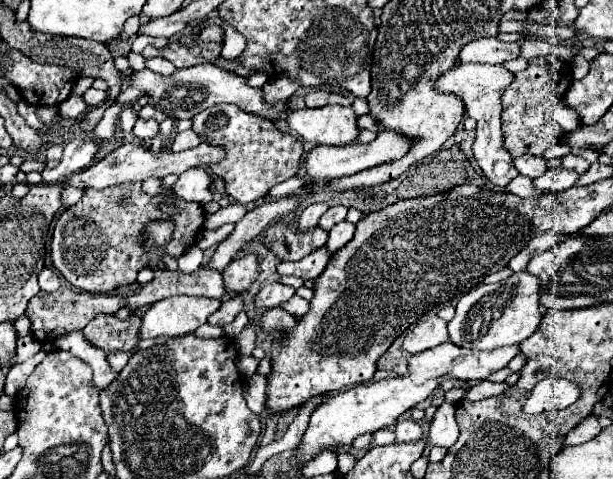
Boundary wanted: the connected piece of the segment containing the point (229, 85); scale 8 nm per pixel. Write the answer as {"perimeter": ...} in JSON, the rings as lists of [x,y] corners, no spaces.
{"perimeter":[[[203,63],[203,65],[195,65],[195,67],[187,67],[187,69],[177,69],[171,77],[163,77],[157,75],[149,69],[143,69],[135,75],[129,77],[129,83],[133,87],[143,89],[149,97],[153,97],[153,103],[157,109],[165,111],[167,115],[175,117],[175,119],[191,119],[193,115],[215,107],[219,103],[233,103],[237,107],[241,107],[247,113],[253,113],[257,117],[263,117],[271,123],[279,121],[281,115],[289,109],[287,101],[277,101],[277,103],[267,103],[263,99],[263,89],[255,89],[247,85],[245,77],[233,75],[213,63]]]}

